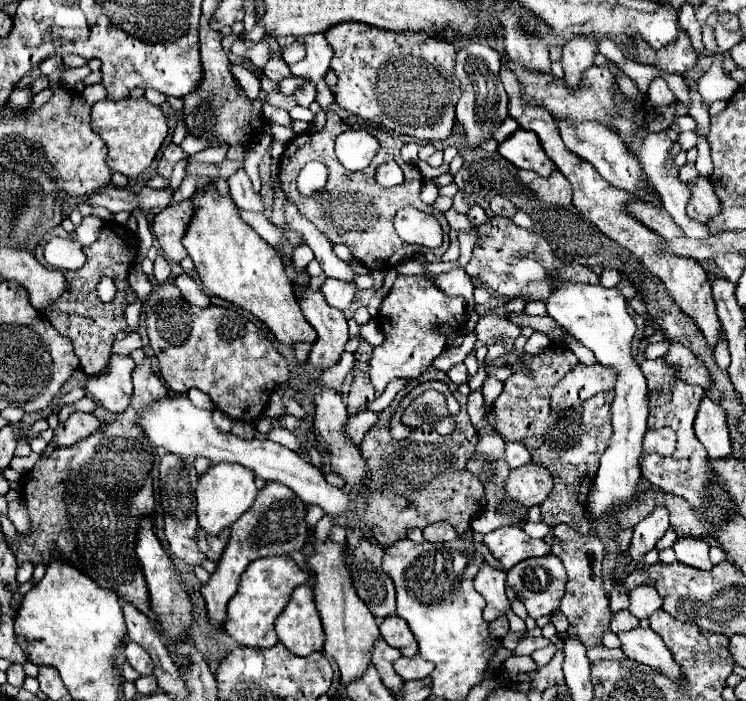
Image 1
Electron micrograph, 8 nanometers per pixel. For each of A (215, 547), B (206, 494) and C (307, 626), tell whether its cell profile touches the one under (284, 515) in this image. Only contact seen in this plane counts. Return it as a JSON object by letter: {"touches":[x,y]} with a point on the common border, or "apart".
{"A":{"touches":[225,546]},"B":{"touches":[245,511]},"C":"apart"}

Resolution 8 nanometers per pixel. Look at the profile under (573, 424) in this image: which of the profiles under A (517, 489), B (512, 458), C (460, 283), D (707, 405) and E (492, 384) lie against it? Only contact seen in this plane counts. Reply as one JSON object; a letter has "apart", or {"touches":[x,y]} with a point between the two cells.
{"A":{"touches":[551,477]},"B":{"touches":[524,446]},"C":"apart","D":"apart","E":{"touches":[498,395]}}

